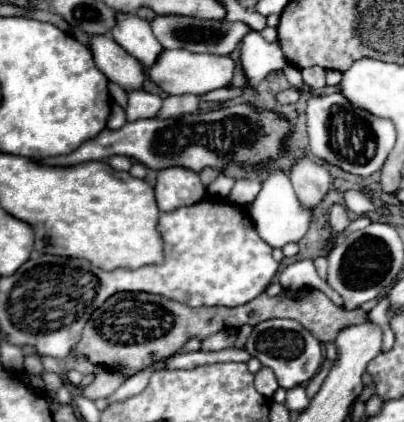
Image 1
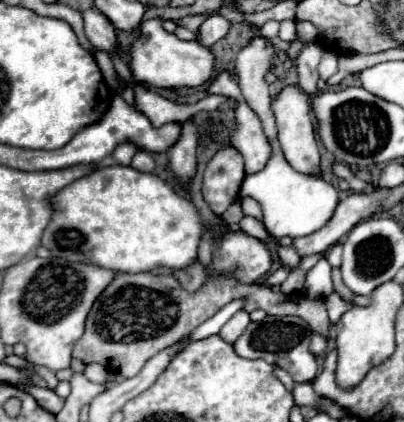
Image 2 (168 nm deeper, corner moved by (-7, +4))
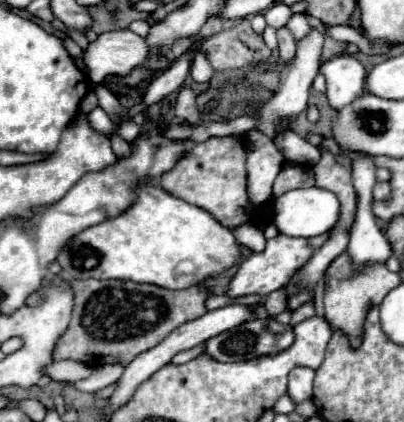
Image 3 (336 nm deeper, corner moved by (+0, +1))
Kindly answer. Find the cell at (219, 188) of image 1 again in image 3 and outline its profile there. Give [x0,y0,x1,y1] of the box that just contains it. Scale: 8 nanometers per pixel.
[271,186,339,236]

